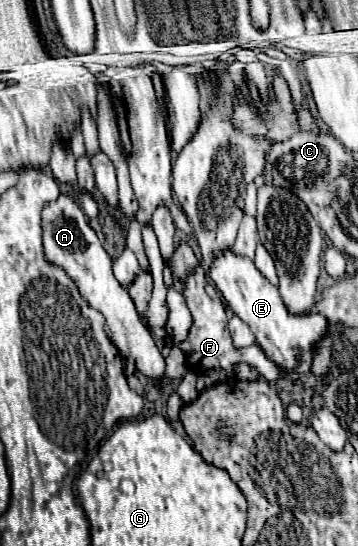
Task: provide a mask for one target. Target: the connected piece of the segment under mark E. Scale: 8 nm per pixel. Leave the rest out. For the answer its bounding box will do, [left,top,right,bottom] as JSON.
[208,249,328,369]

